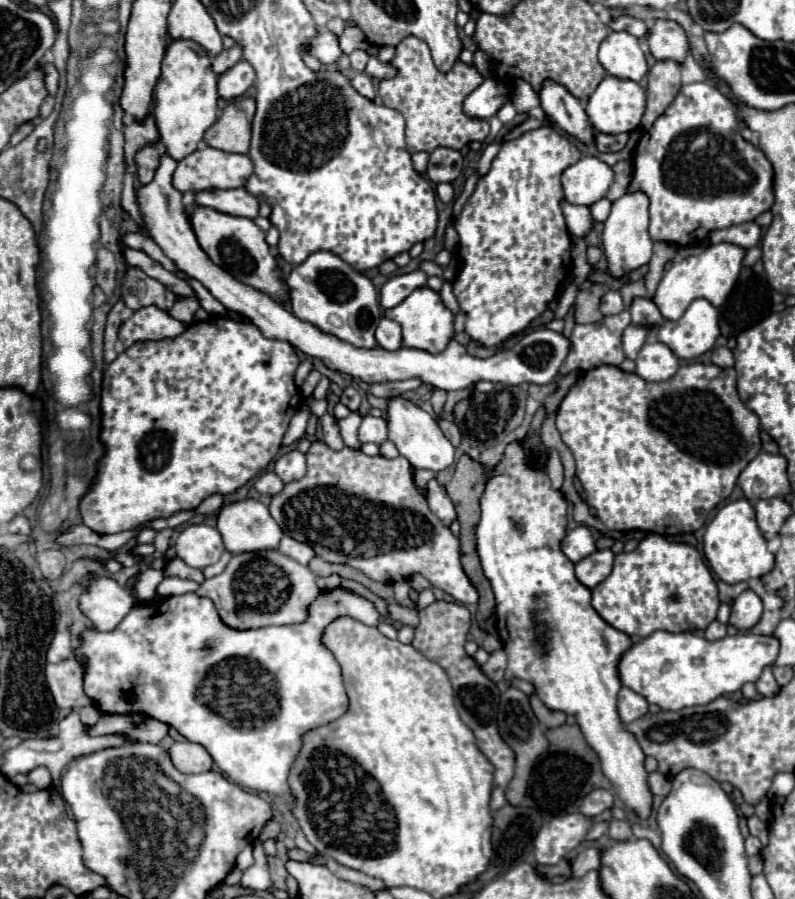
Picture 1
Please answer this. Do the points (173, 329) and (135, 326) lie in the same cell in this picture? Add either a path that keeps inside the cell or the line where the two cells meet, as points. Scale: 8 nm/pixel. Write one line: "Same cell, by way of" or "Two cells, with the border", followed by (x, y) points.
Same cell, by way of (163, 320), (147, 333)

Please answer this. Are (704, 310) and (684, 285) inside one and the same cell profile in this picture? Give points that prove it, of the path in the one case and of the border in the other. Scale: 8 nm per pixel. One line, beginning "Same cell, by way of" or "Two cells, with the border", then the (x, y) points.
Two cells, with the border (664, 319), (678, 320), (687, 311), (691, 302), (697, 300), (697, 298), (705, 298), (713, 306), (719, 308)

